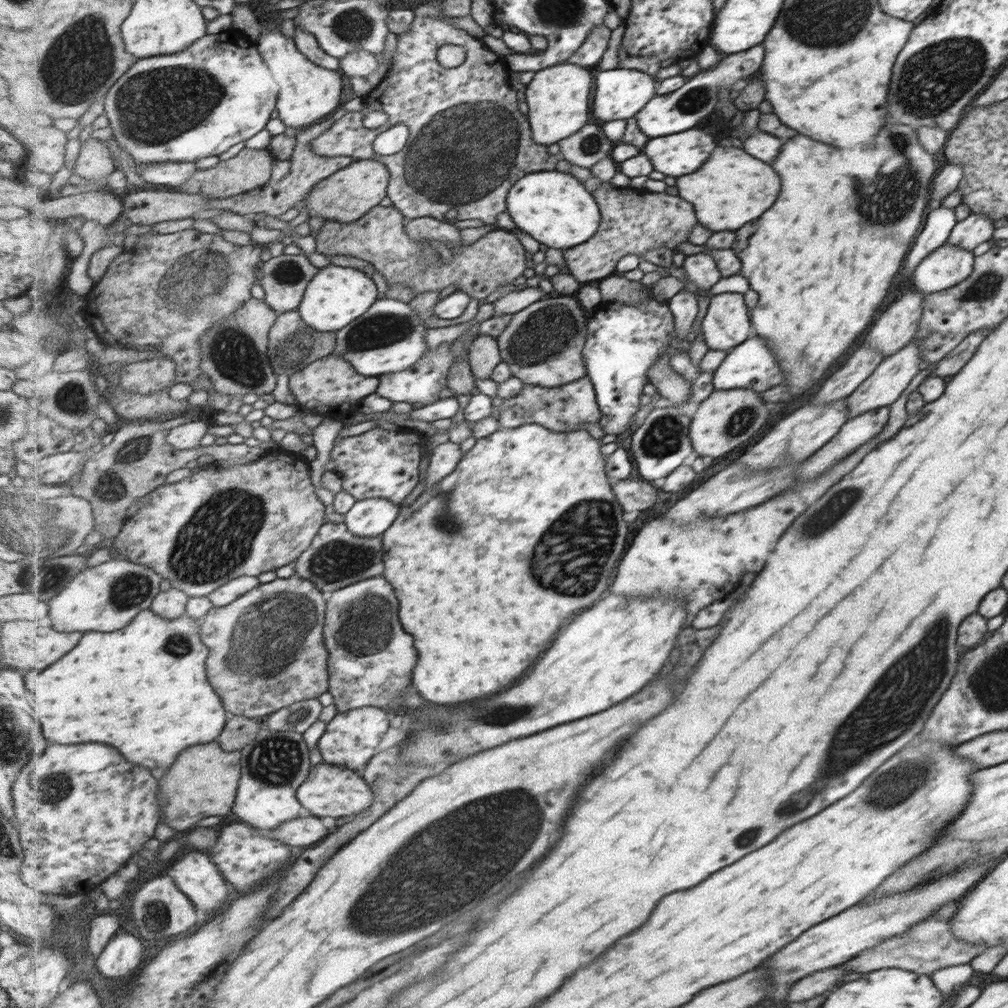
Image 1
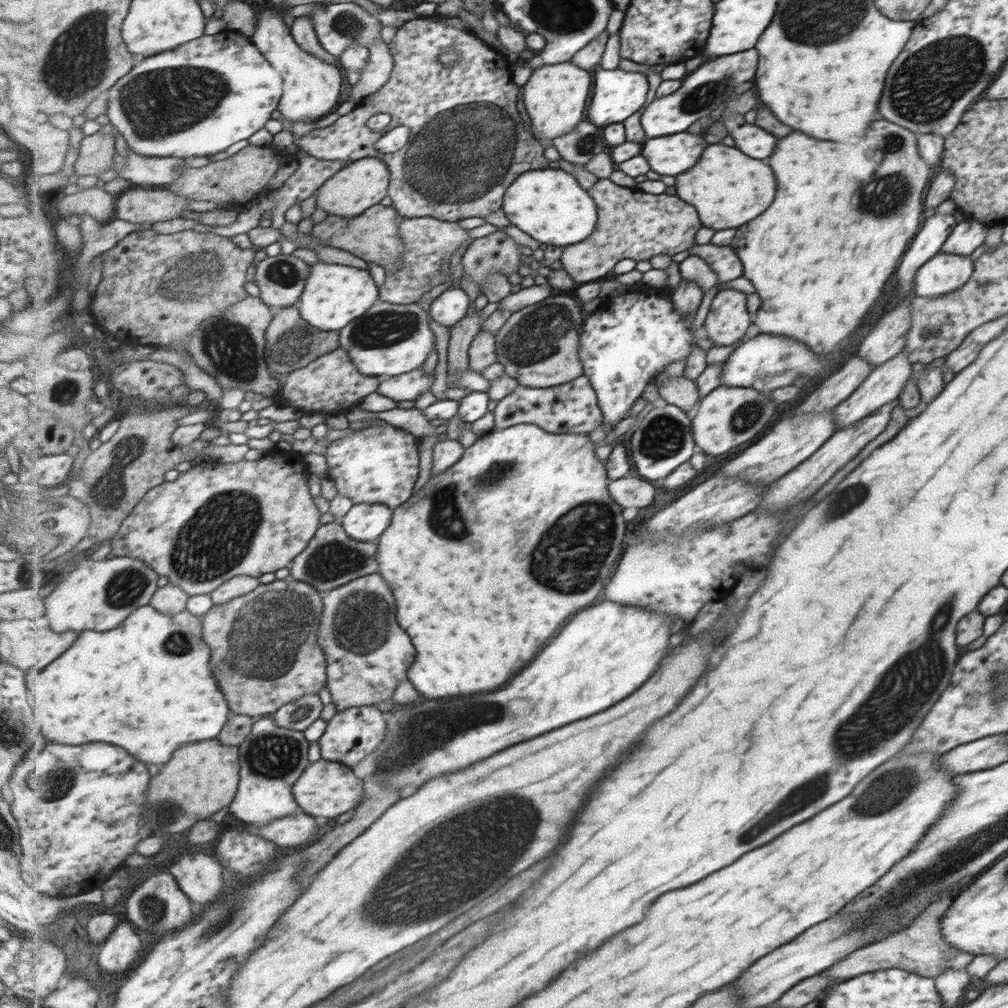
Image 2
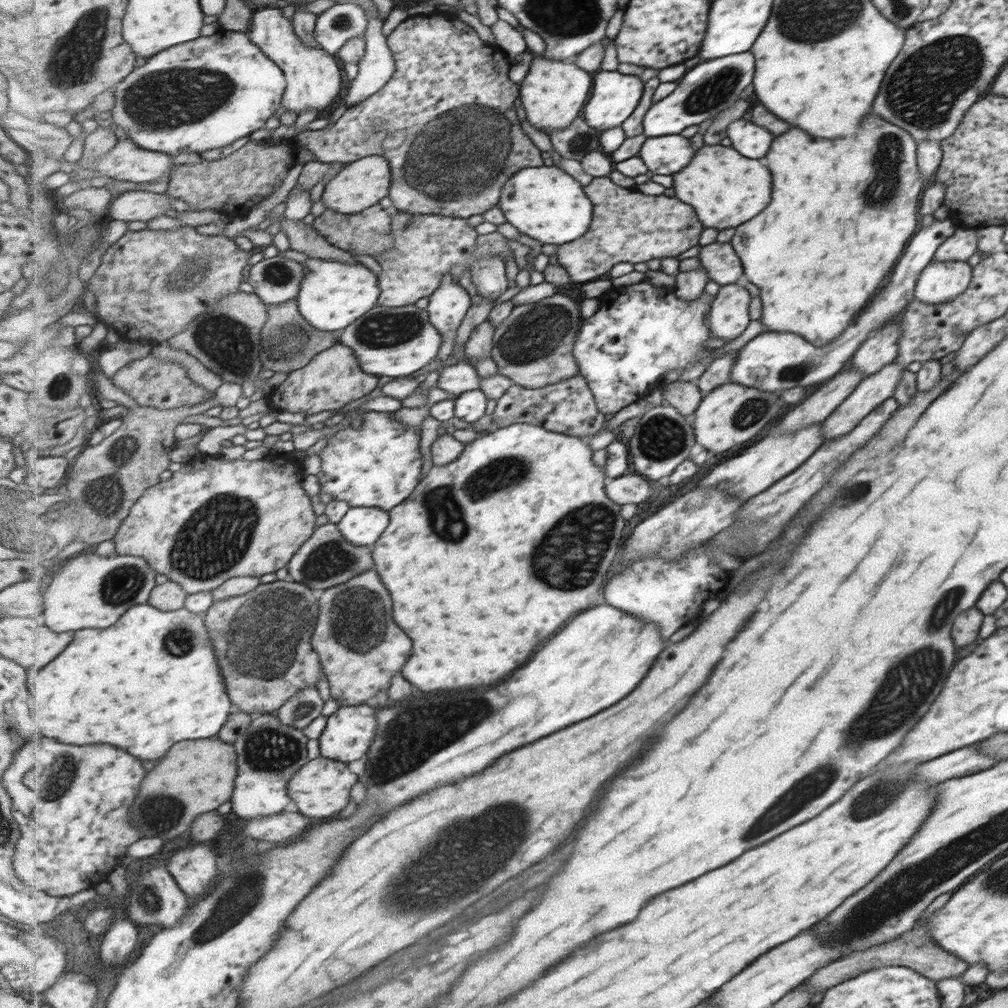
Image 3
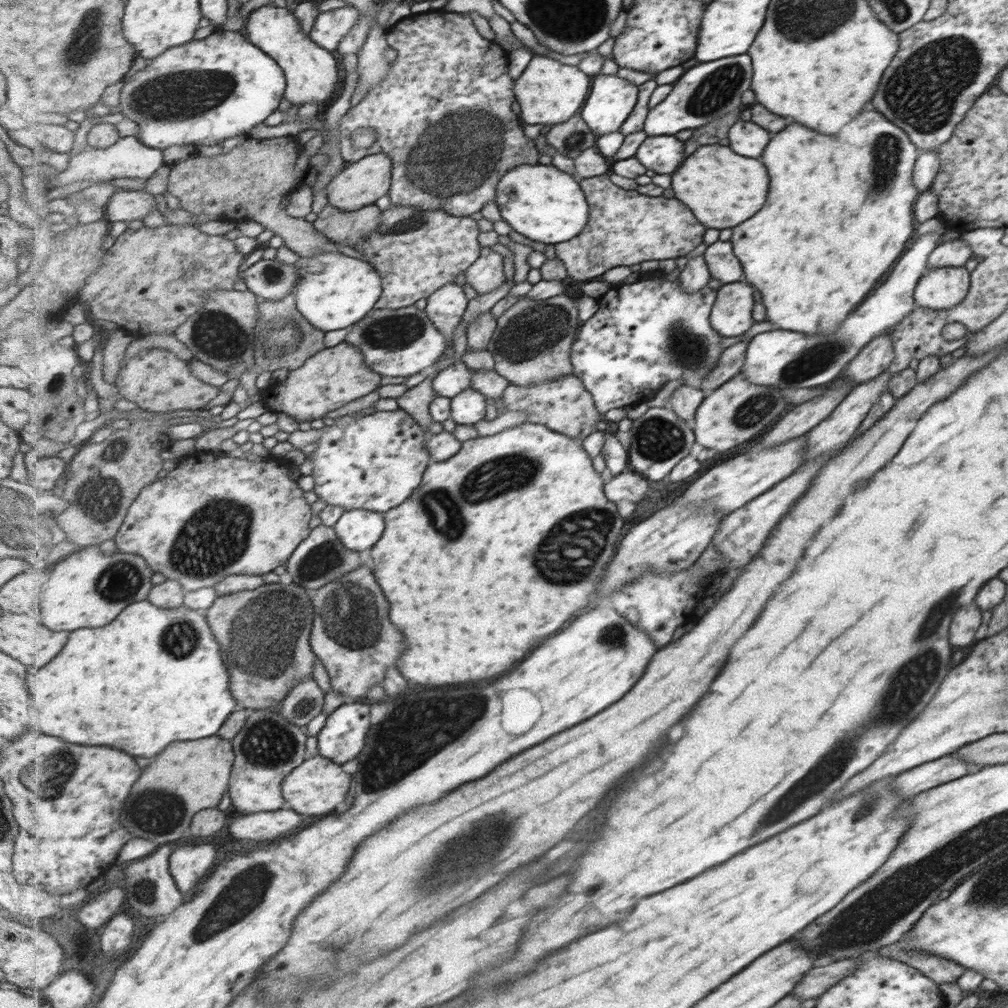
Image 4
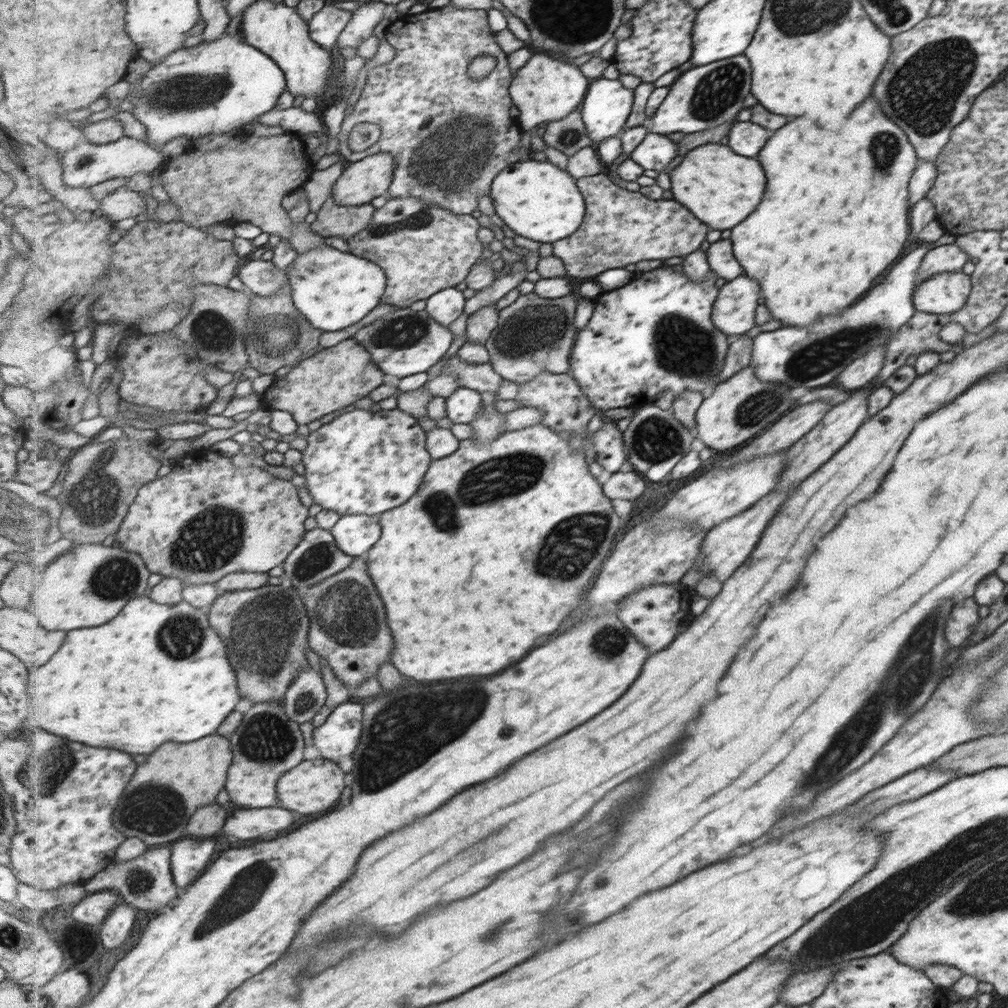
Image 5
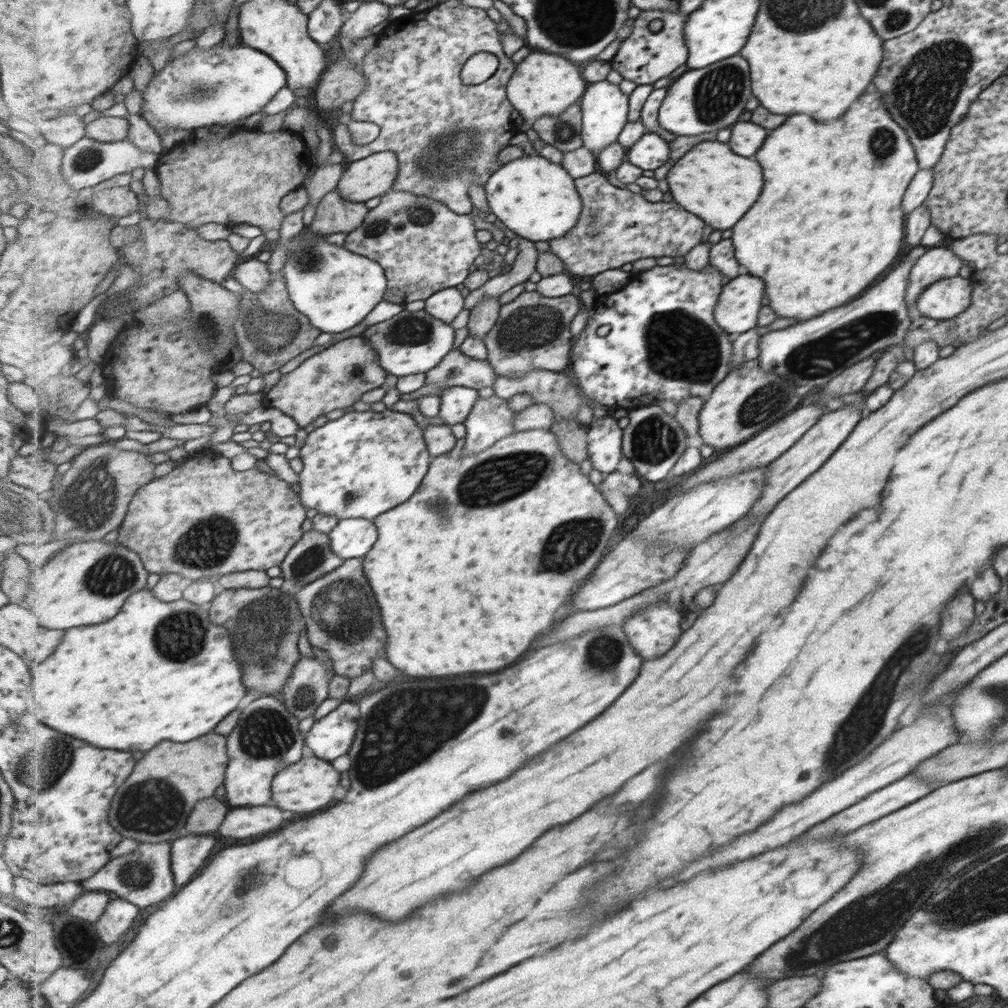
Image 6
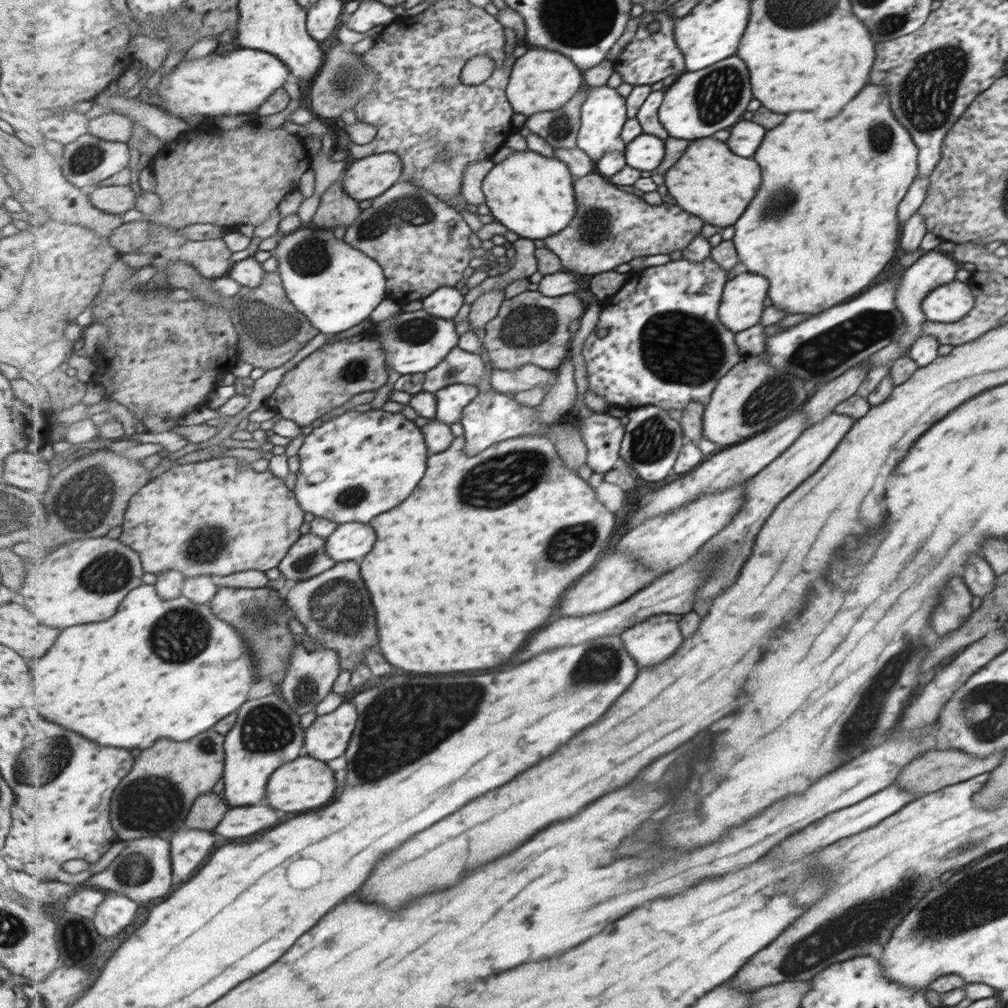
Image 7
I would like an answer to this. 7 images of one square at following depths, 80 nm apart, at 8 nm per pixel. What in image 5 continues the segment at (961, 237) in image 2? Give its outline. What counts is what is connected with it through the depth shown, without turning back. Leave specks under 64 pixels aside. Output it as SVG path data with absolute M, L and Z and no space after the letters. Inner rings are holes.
M954 243L937 246L929 250L923 257L914 286L916 288L919 282L923 282L935 274L961 271L961 266L969 260L971 259Z

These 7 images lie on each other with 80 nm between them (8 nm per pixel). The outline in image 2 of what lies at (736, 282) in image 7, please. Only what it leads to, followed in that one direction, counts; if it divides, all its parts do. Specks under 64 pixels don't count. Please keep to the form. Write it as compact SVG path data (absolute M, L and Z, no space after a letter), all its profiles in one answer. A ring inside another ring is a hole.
M734 289L719 290L711 300L701 334L711 340L714 347L733 345L741 340L749 326L747 312L745 293Z

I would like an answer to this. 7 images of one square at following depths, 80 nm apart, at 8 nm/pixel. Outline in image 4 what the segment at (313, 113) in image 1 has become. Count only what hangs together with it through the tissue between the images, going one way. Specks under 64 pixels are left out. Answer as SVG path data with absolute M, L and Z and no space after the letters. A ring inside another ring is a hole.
M263 5L249 14L244 33L260 50L274 58L286 74L286 98L291 104L328 102L339 84L339 68L335 56L302 29L302 23L286 7Z

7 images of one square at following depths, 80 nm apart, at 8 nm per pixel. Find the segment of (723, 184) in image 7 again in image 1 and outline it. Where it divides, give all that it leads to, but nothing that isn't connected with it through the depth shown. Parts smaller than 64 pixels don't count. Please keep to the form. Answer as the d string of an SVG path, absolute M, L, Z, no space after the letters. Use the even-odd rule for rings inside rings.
M717 146L703 166L695 174L687 174L677 180L679 194L687 198L699 210L699 224L707 230L737 230L745 222L761 216L775 200L779 192L779 178L769 164L751 158L739 148Z

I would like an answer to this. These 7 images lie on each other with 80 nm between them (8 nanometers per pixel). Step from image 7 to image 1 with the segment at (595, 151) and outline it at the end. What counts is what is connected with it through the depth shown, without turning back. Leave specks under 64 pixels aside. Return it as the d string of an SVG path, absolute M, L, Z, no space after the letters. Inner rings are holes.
M616 68L615 70L599 71L596 75L595 104L592 106L593 114L605 123L612 120L633 118L646 108L646 104L653 97L657 96L657 89L655 79L641 70Z

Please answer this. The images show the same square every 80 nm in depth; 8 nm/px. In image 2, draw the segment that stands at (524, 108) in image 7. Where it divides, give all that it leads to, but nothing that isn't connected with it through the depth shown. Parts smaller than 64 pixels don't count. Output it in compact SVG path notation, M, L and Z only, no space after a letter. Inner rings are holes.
M572 61L555 66L545 65L533 70L523 86L524 104L530 117L532 130L539 140L549 144L578 128L587 116L587 104L593 88L592 72L577 66Z

